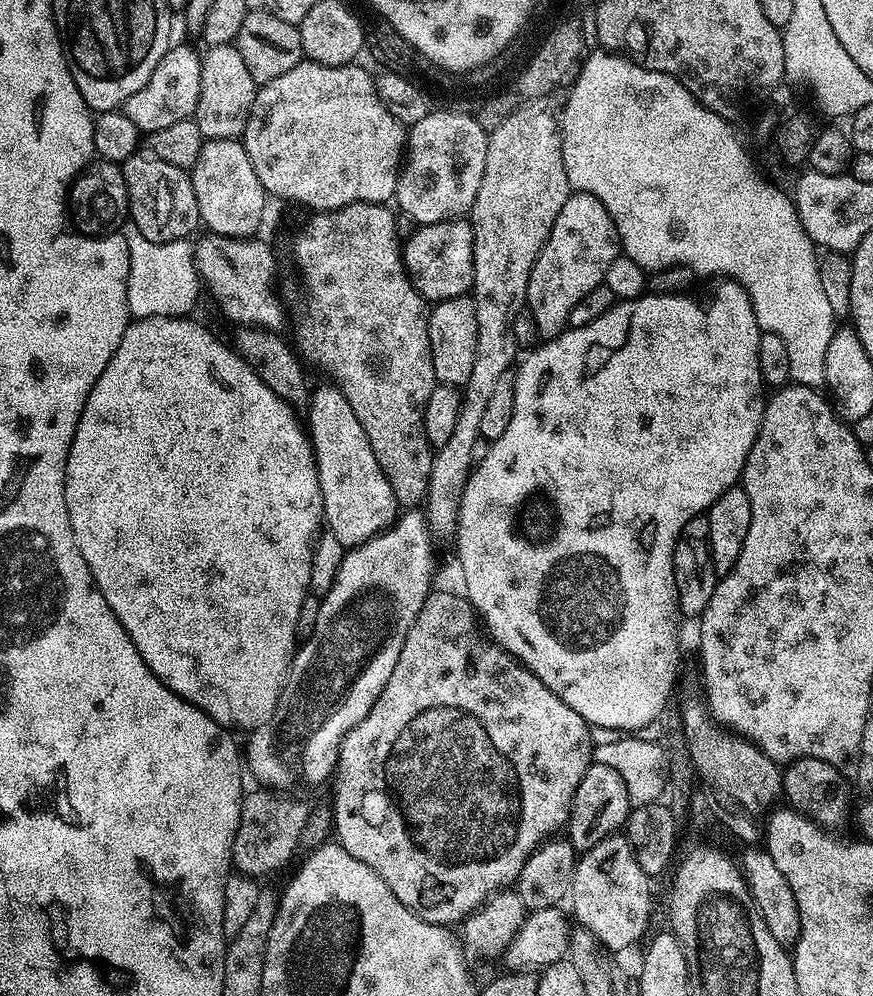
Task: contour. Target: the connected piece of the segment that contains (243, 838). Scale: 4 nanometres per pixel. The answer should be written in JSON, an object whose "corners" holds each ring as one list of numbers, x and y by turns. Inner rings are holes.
{"corners":[[268,790,260,792,249,791,240,802,240,817,238,818,238,830,232,847,232,867,239,875,261,878,268,876,284,867,291,858,296,844,300,844,305,831,306,823,310,818,310,811,300,800,283,800,283,795,273,794]]}

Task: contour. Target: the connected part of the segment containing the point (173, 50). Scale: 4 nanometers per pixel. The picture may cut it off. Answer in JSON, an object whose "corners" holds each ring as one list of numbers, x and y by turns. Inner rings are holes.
{"corners":[[173,43,166,54,154,66,150,74,150,82,142,86,142,90,130,94,122,106,122,111,142,134,151,134,173,126,176,122,195,117,198,106,198,94,202,84,201,53,195,52,188,44]]}

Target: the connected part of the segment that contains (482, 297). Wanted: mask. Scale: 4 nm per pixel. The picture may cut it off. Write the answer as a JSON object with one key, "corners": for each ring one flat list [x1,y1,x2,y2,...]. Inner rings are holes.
{"corners":[[548,102,527,103,515,109,489,135,486,160,482,186,478,186,478,194,470,209,474,234,474,278,470,295,476,304,478,318,474,370,470,370,470,378,462,386,454,431,446,446,435,449,428,499,422,505,430,536,436,542,451,541,455,537,462,494,478,456,476,440,481,439,482,413,498,386,498,378,510,371,518,360,518,349,511,332,512,320,525,307,534,262,544,249,550,230,570,195,566,166,562,162,560,120,557,109,555,112]]}

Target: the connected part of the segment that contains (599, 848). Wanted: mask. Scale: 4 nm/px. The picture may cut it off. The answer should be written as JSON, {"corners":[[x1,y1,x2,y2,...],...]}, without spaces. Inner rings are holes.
{"corners":[[613,834,577,859,570,891,571,915,575,923,594,934,609,953,617,954,645,939,644,931,652,916,652,884,642,866,638,866,627,835]]}

